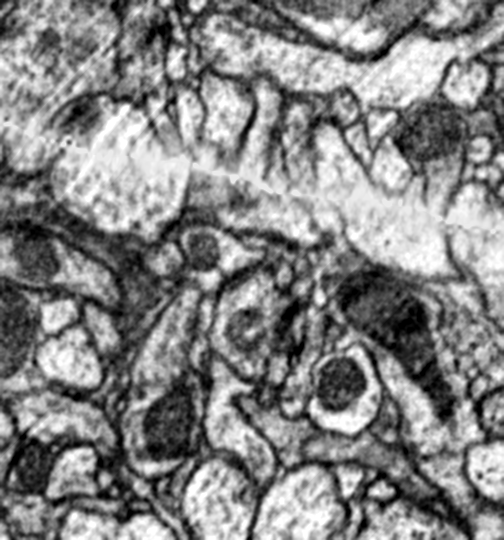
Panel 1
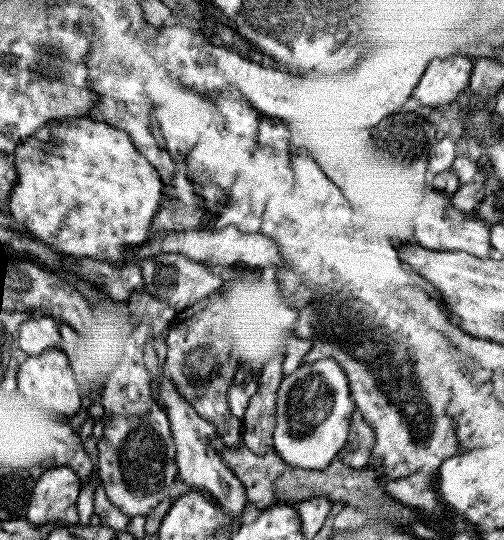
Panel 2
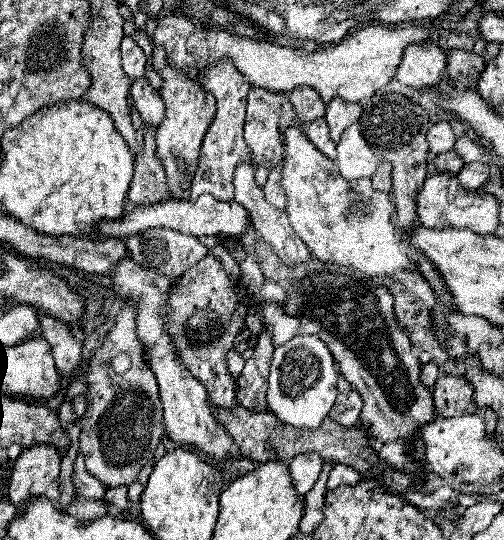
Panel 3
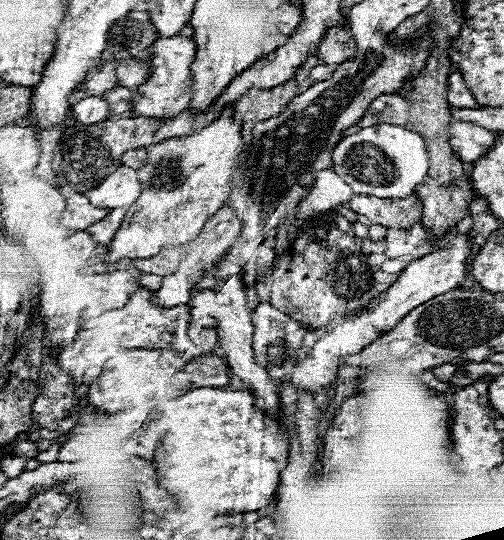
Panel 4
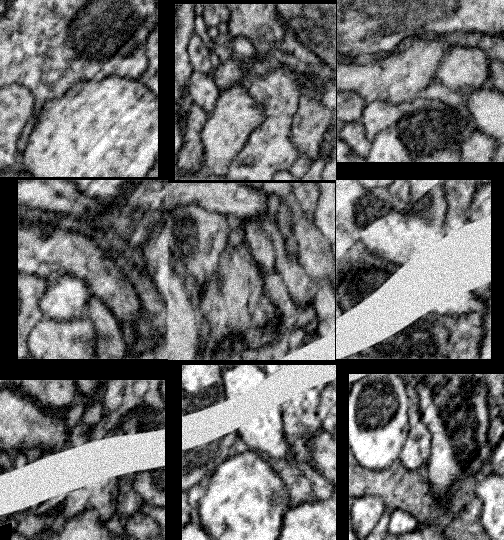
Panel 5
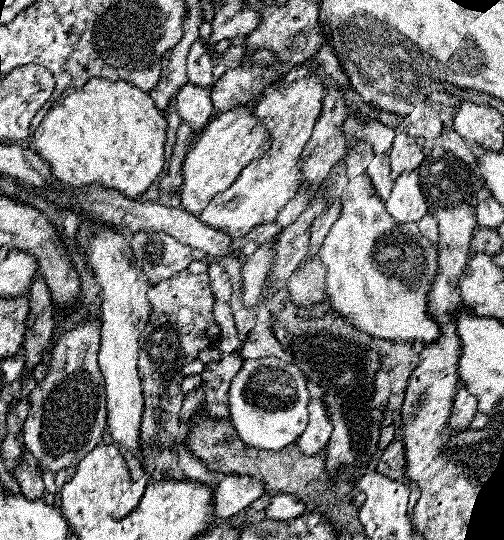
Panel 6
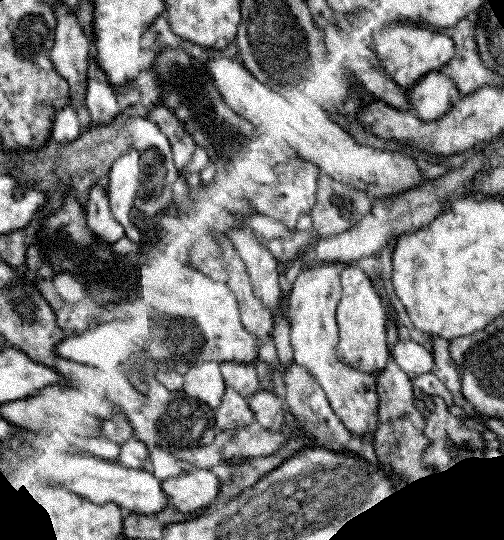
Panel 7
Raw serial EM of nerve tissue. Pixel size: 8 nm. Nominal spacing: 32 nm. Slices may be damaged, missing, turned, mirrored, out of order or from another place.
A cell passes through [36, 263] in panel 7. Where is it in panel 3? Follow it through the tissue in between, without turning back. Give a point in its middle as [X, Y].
[429, 376]

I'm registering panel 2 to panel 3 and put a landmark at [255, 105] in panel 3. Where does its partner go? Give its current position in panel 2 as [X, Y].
[267, 131]

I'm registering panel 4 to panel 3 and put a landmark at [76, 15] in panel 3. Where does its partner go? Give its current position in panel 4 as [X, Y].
[48, 508]

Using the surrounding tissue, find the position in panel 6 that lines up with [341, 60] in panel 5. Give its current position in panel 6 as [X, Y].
[364, 107]

